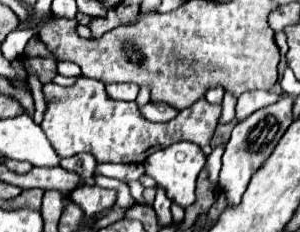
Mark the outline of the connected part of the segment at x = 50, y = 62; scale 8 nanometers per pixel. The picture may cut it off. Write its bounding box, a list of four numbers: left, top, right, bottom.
[24,58,58,84]

